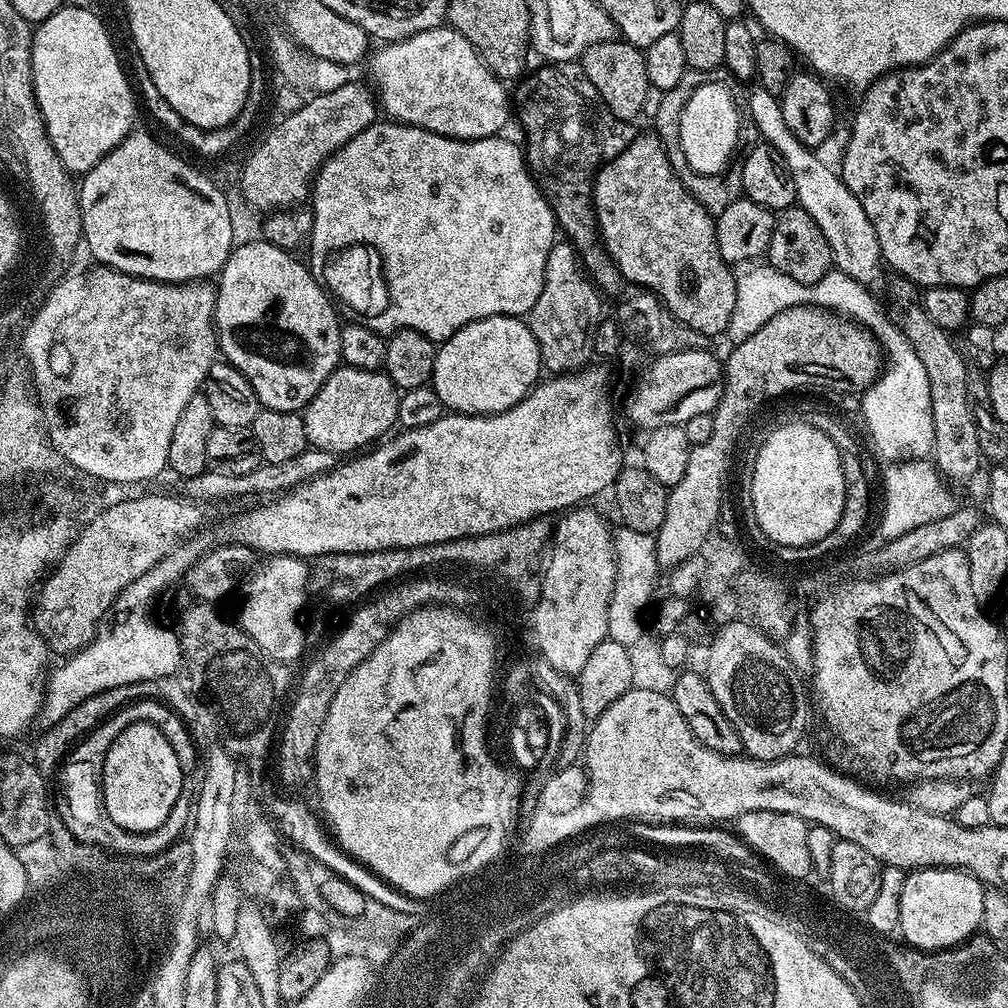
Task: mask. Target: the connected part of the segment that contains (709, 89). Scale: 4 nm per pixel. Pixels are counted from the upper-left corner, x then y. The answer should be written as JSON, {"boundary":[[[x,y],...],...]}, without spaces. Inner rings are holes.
{"boundary":[[[718,82],[696,85],[679,118],[677,145],[684,162],[704,176],[721,175],[727,169],[726,164],[736,146],[739,132],[738,110],[727,88]]]}

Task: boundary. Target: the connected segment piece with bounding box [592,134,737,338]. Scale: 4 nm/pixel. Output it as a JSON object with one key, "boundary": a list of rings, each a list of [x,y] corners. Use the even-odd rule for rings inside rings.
{"boundary":[[[655,134],[636,135],[618,158],[597,172],[592,182],[592,207],[596,209],[600,243],[629,285],[653,292],[667,311],[701,336],[716,338],[727,333],[730,314],[734,314],[737,273],[718,250],[713,213],[705,210],[674,174]]]}

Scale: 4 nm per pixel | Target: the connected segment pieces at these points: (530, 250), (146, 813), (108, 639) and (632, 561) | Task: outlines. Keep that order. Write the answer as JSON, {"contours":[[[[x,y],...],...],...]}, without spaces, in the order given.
{"contours":[[[[377,122],[366,130],[359,132],[350,142],[346,142],[325,162],[312,182],[310,193],[310,211],[312,213],[312,240],[323,237],[345,237],[351,241],[362,240],[378,246],[378,254],[386,257],[386,276],[390,282],[388,287],[394,303],[392,308],[373,318],[370,327],[381,334],[398,332],[402,328],[418,330],[426,334],[433,342],[449,340],[458,330],[476,320],[485,320],[491,316],[527,317],[532,311],[534,302],[538,302],[538,294],[542,294],[542,282],[546,274],[546,258],[552,245],[558,240],[558,225],[552,215],[552,207],[544,200],[538,186],[528,173],[528,165],[521,145],[504,141],[498,135],[487,136],[481,140],[456,140],[452,136],[443,136],[437,132],[419,128],[416,125],[399,122]]],[[[140,720],[126,726],[114,746],[106,754],[104,763],[104,809],[118,826],[128,832],[149,832],[173,819],[176,803],[186,778],[180,769],[174,746],[166,742],[164,731]]],[[[204,534],[189,538],[183,544],[178,545],[173,552],[166,554],[162,562],[158,562],[142,578],[134,578],[122,594],[112,603],[104,617],[100,631],[96,637],[80,652],[73,652],[60,665],[53,667],[46,676],[44,689],[43,708],[39,713],[39,719],[45,725],[58,722],[74,710],[86,698],[98,694],[102,690],[110,690],[114,686],[126,686],[137,684],[143,680],[153,680],[163,676],[175,677],[176,671],[182,668],[182,653],[180,649],[180,637],[172,632],[164,624],[159,624],[152,617],[152,607],[156,599],[167,590],[171,584],[176,584],[187,577],[193,564],[209,551],[210,543]]],[[[619,527],[613,535],[616,554],[616,584],[607,611],[607,637],[628,647],[636,644],[644,634],[639,613],[647,604],[653,590],[656,574],[660,572],[657,562],[656,539],[653,535]]]]}

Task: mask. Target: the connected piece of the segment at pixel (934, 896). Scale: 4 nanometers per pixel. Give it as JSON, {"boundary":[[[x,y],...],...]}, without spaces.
{"boundary":[[[917,868],[909,871],[902,886],[899,935],[915,949],[948,949],[968,940],[981,927],[985,885],[963,868]]]}

